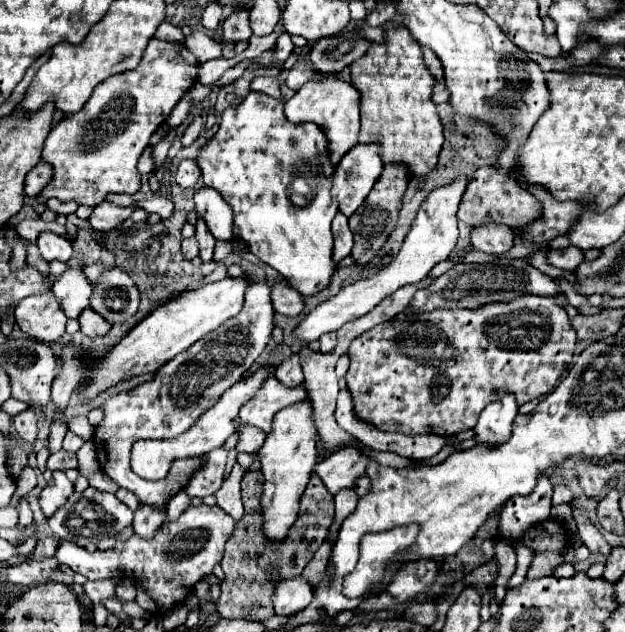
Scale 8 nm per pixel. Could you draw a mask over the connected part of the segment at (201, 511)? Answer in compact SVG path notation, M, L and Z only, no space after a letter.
M189 506L179 520L165 520L161 530L149 542L131 536L127 542L117 540L115 548L111 550L95 552L87 552L73 542L61 542L55 558L59 564L69 566L73 572L87 576L89 580L109 578L117 572L125 572L125 576L137 580L137 604L153 614L163 614L175 604L181 604L187 590L191 590L195 582L211 574L213 568L221 564L225 542L231 538L235 526L237 520L233 520L219 506Z

